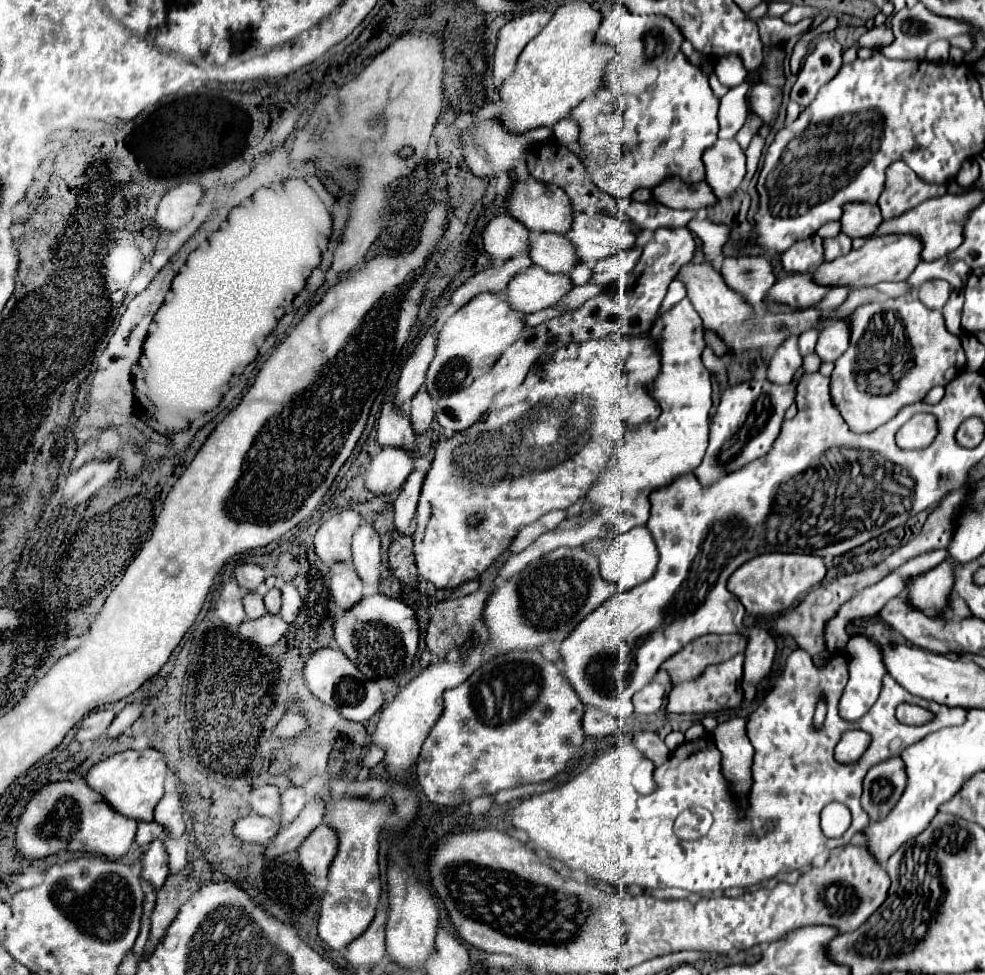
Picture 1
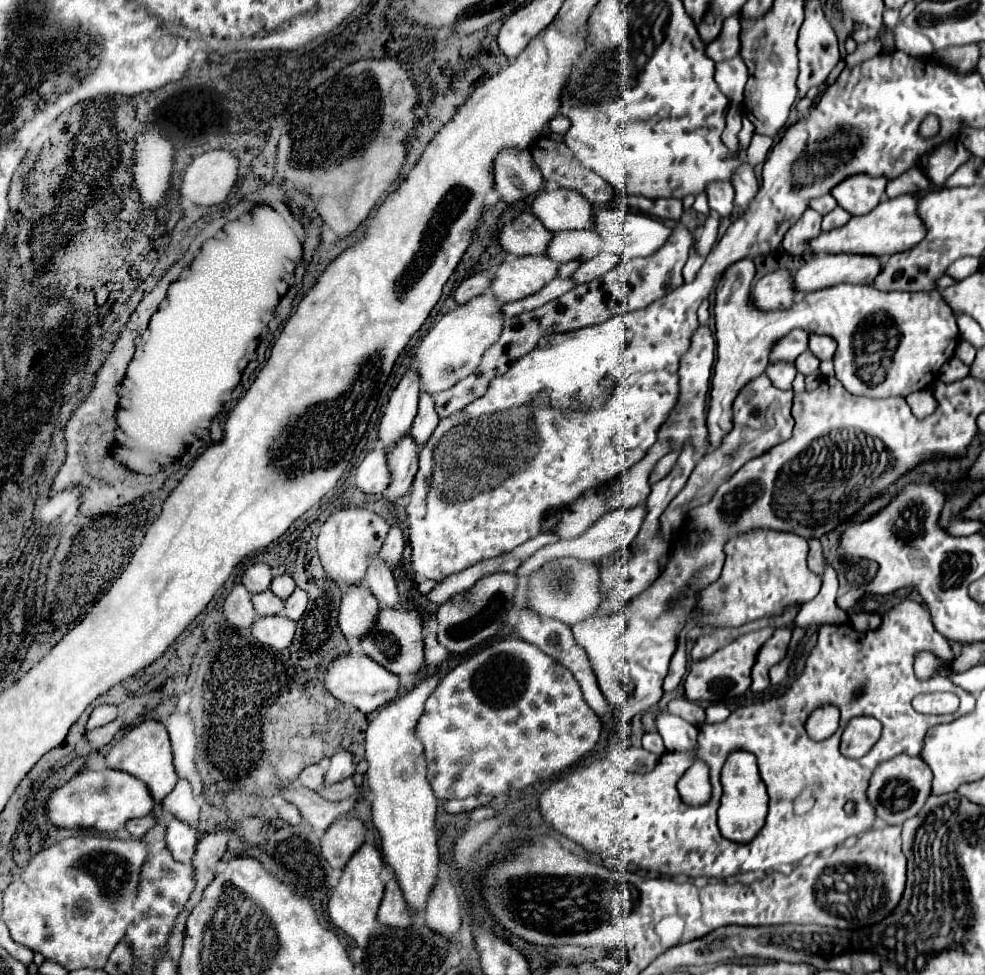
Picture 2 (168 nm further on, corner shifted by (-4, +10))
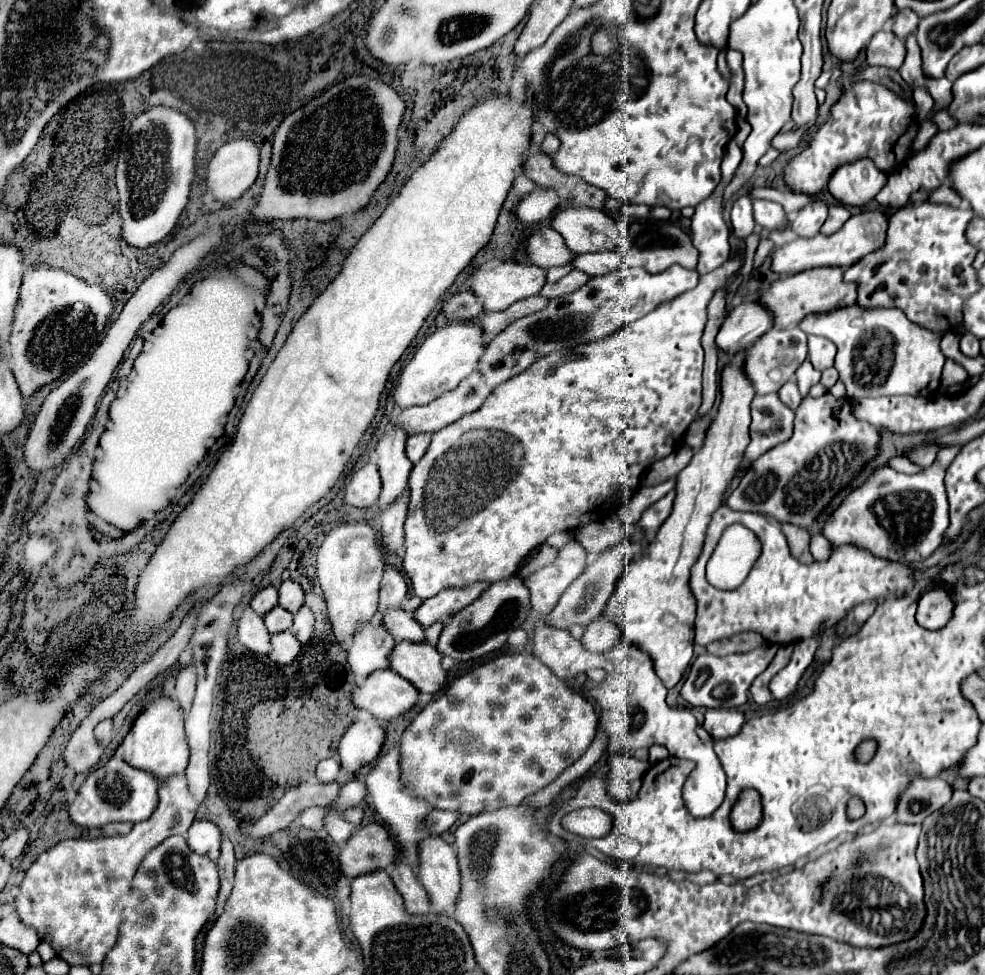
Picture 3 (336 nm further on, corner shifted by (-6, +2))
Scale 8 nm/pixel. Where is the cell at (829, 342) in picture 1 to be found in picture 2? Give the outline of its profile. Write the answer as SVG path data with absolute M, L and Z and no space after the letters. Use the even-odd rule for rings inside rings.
M810 335L810 345L808 349L820 359L832 359L834 351L836 351L836 341L828 335Z

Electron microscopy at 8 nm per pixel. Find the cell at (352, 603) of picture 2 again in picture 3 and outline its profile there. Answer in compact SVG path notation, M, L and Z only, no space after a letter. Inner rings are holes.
M364 625L364 629L356 633L352 649L348 649L348 663L352 673L362 681L378 669L390 669L390 653L394 645L396 641L392 641L392 635L382 625Z

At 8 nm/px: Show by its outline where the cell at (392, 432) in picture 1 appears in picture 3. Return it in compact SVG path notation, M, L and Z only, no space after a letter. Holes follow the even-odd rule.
M408 495L400 497L400 501L396 501L396 505L384 509L380 521L382 521L382 547L388 549L388 553L400 553L402 545L404 545L404 519L406 519L406 511L408 511Z

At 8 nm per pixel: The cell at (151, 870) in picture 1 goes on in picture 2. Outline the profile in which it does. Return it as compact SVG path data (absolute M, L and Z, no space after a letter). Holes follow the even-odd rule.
M174 819L166 825L166 835L164 835L166 849L172 853L174 861L188 863L190 857L194 855L194 845L198 843L196 831L190 825L184 825L182 821Z

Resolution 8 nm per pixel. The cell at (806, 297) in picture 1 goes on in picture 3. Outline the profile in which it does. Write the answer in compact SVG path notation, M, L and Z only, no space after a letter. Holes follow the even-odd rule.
M744 301L728 313L716 337L716 343L726 355L736 357L736 355L742 355L748 349L748 345L752 345L770 327L772 327L772 317L764 315L764 309L760 309L760 303Z

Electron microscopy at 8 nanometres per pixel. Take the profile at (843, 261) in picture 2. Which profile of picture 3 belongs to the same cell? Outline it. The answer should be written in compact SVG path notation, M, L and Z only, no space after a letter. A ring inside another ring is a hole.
M816 267L796 275L786 275L784 279L776 279L768 289L758 293L760 305L772 315L772 323L778 329L798 325L806 315L828 313L840 307L850 307L856 303L856 285L842 281L844 269L840 267Z

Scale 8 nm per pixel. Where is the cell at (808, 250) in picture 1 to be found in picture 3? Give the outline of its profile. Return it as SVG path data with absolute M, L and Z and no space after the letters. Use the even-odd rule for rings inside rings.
M812 195L810 203L806 203L792 221L792 231L800 237L814 237L816 233L820 233L820 227L826 217L828 201L822 199L822 195Z

